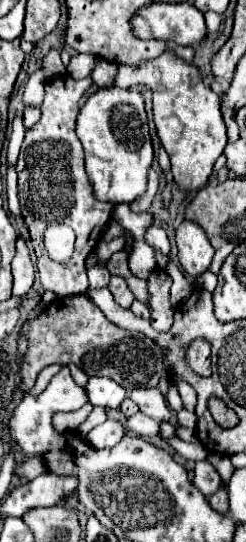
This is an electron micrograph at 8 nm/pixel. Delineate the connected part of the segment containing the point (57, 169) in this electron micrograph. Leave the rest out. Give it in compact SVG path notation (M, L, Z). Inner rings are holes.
M69 74L55 76L55 78L51 78L51 80L45 82L45 100L43 100L43 106L41 106L41 120L33 128L27 130L25 140L23 140L23 146L21 146L21 154L19 154L19 160L17 160L21 212L23 212L25 224L27 224L29 234L31 234L31 244L33 244L33 250L35 250L35 256L37 256L37 268L39 268L41 284L45 286L45 290L51 290L51 292L55 292L61 298L63 296L73 296L73 294L85 294L85 290L89 286L87 272L85 272L85 258L93 252L93 248L95 248L95 244L99 240L99 234L101 234L103 224L107 224L111 220L111 212L117 206L113 202L95 200L93 186L89 182L89 176L85 174L83 146L81 146L77 134L75 134L75 120L77 120L77 114L79 114L79 104L77 102L79 102L79 98L83 96L83 92L89 86L91 86L91 78L75 80ZM53 222L69 224L75 230L75 234L77 234L73 258L65 266L59 266L57 262L53 262L47 256L47 250L43 246L43 232Z

